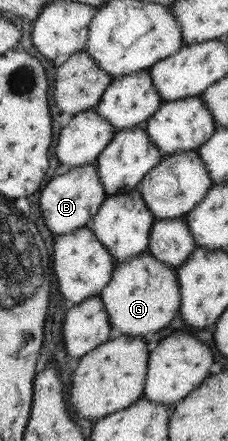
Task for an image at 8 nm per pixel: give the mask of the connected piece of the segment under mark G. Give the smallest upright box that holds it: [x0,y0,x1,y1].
[99,252,181,336]

